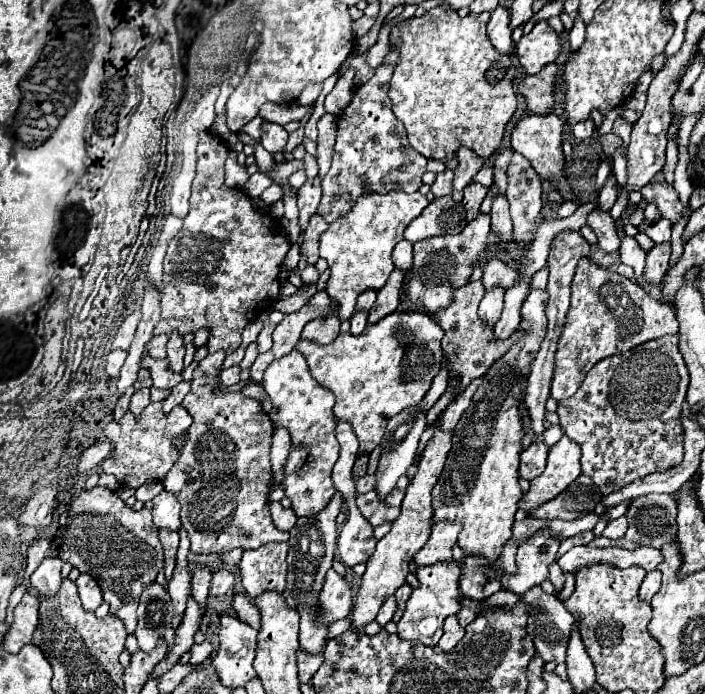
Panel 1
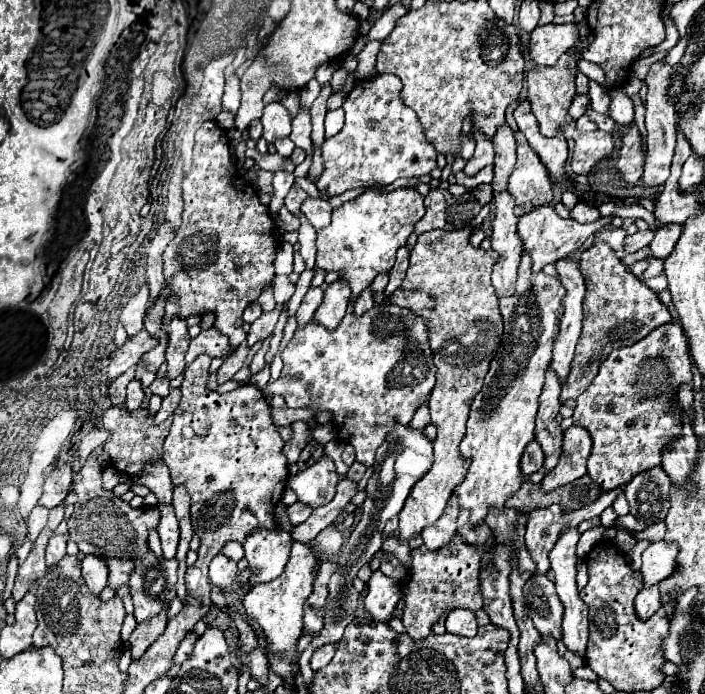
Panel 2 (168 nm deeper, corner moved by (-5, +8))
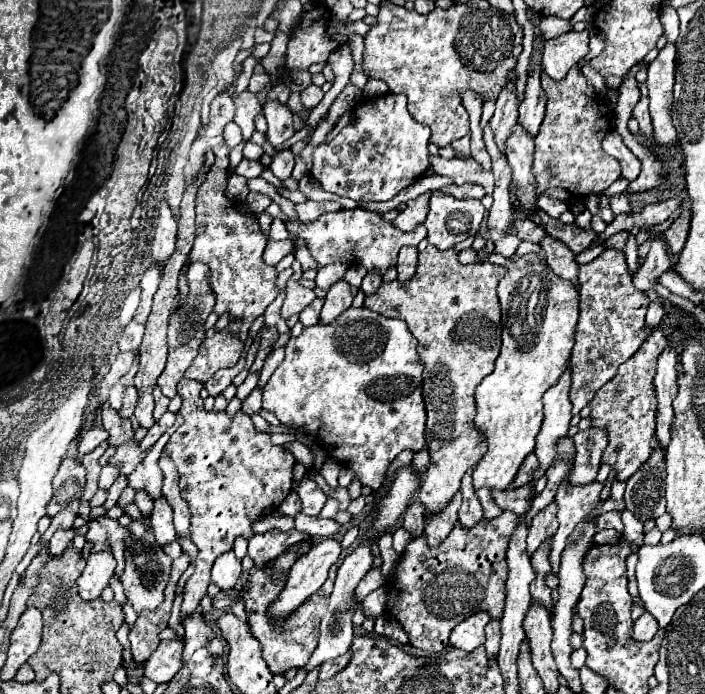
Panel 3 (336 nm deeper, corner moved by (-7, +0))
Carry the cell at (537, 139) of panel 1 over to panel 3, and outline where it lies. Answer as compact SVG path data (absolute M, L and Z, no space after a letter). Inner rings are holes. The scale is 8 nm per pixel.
M540 69L528 75L528 85L526 85L526 97L518 107L518 123L526 129L528 135L536 135L538 127L544 119L544 107L546 107L546 93L540 87Z

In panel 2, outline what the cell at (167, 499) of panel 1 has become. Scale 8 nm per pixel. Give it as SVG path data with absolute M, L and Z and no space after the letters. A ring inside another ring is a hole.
M160 461L154 463L148 463L148 467L142 471L140 479L136 477L134 479L136 483L148 487L156 497L158 501L164 501L164 503L170 503L172 501L172 479L170 479L170 473L168 473L168 467Z

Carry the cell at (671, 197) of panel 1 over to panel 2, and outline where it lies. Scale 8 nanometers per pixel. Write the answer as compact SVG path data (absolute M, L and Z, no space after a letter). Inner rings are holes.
M656 61L644 83L648 87L648 95L646 95L646 131L648 131L648 137L646 137L646 143L648 143L648 149L646 149L646 167L644 167L644 175L642 175L642 181L648 185L648 187L660 187L664 185L664 181L668 179L670 175L670 163L672 163L672 155L674 155L674 147L676 147L676 111L674 111L674 103L668 99L668 89L670 89L670 75L672 75L674 67L664 63L664 61Z

